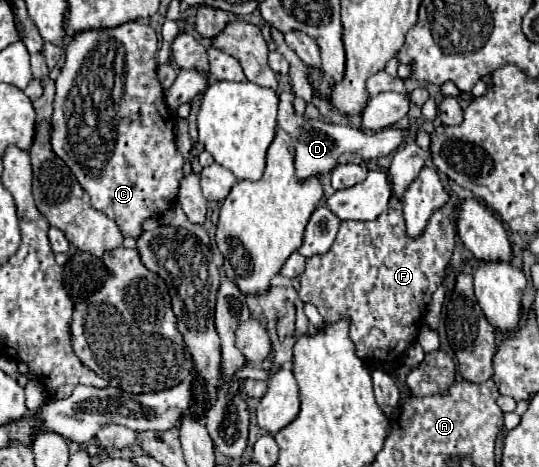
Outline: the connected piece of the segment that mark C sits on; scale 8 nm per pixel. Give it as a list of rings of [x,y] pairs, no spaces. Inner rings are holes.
[[[130,21],[124,23],[116,29],[100,29],[100,31],[88,31],[88,33],[76,33],[76,37],[70,39],[66,47],[66,63],[56,79],[56,97],[54,97],[54,115],[52,115],[52,151],[72,169],[74,177],[82,185],[82,189],[90,195],[90,203],[96,211],[102,211],[110,219],[114,219],[122,231],[124,237],[138,237],[142,233],[142,223],[150,217],[162,217],[168,209],[176,205],[176,193],[180,191],[180,181],[182,181],[182,167],[184,167],[184,157],[176,149],[174,143],[174,123],[176,115],[166,107],[164,101],[164,91],[162,85],[156,77],[156,53],[158,53],[158,37],[152,27],[146,23]]]

